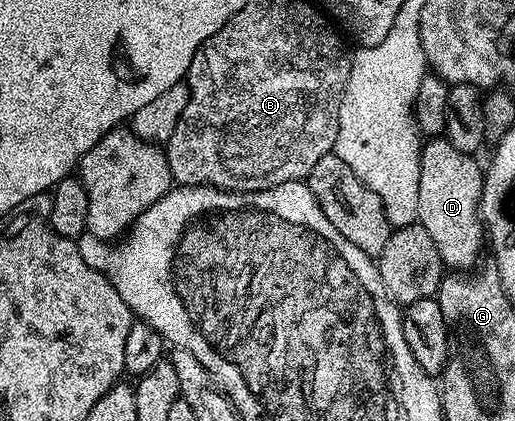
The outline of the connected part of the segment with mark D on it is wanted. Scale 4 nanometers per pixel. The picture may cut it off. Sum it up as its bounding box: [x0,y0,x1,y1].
[417,136,484,272]

